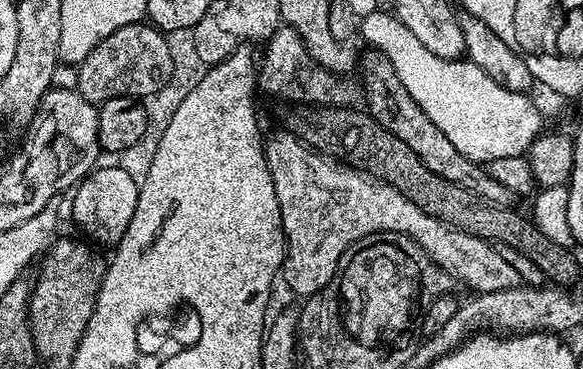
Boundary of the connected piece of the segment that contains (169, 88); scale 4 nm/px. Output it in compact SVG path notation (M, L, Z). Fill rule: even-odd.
M181 28L180 30L169 31L164 34L166 46L169 47L170 58L173 61L173 71L163 82L161 88L143 97L142 103L145 107L146 131L132 147L127 147L125 151L119 153L108 153L100 156L99 163L103 166L119 166L120 169L132 176L133 181L143 185L149 166L153 163L153 158L157 153L157 146L161 141L161 135L165 127L169 127L169 122L173 119L173 114L181 107L181 102L197 87L198 83L204 79L209 66L197 54L197 47L194 42L194 28Z

